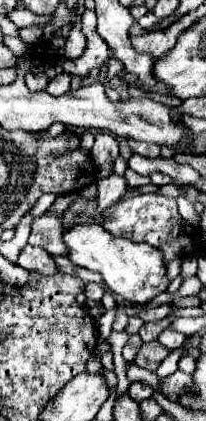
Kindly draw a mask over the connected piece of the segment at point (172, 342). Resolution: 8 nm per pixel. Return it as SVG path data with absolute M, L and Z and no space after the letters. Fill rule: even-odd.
M166 328L160 336L158 336L158 340L166 346L166 348L170 348L170 350L176 350L176 348L180 348L180 346L184 346L184 342L186 342L186 336L182 334L182 332L176 332L174 328Z

